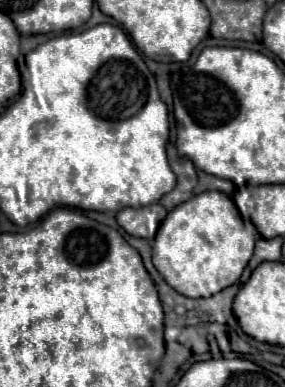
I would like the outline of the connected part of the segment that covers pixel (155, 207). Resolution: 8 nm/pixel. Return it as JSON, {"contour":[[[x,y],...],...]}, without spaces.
{"contour":[[[155,203],[137,209],[126,207],[126,209],[116,213],[116,219],[118,219],[118,225],[126,233],[130,233],[134,237],[152,239],[155,237],[162,221],[166,218],[167,213],[162,205]]]}

